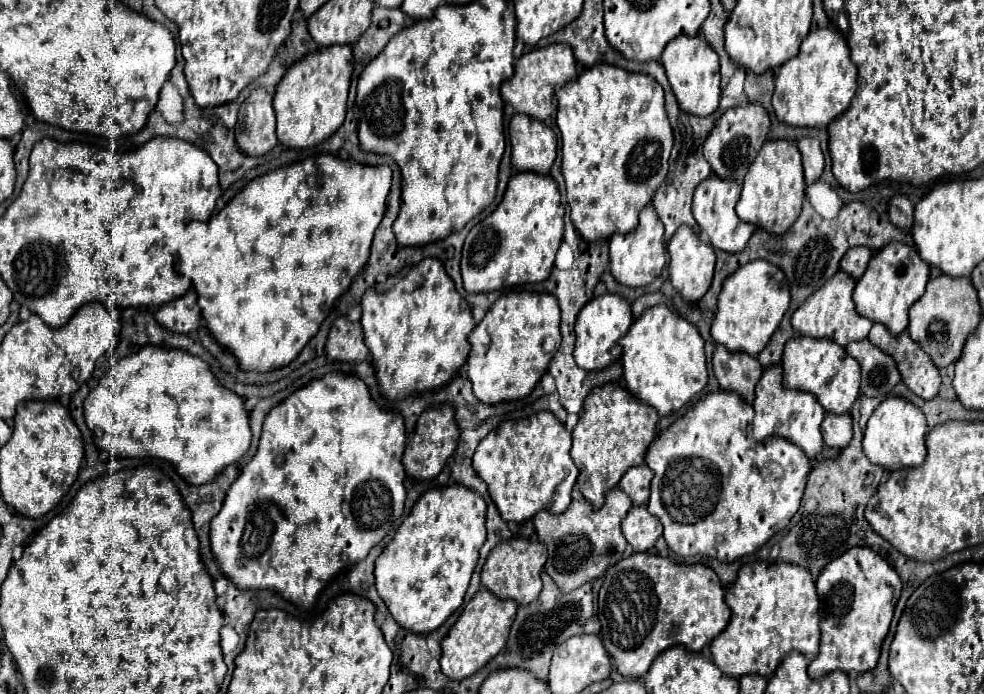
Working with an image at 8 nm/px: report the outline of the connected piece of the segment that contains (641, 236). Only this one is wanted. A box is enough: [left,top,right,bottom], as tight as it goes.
[609,205,667,287]

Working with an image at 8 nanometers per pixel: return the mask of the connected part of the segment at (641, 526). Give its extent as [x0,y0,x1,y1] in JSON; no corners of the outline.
[623,505,661,551]

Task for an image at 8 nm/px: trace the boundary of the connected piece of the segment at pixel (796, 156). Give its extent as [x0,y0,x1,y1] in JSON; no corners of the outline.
[737,139,805,233]

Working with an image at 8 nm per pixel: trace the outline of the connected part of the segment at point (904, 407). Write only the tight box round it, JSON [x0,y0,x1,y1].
[863,397,927,471]

